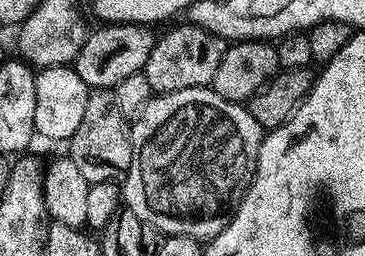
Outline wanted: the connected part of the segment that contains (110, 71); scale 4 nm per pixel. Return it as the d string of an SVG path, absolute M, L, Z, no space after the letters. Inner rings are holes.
M116 22L99 25L99 30L87 33L83 47L72 63L75 72L91 88L115 88L133 74L145 71L148 56L156 41L149 25L140 22Z

